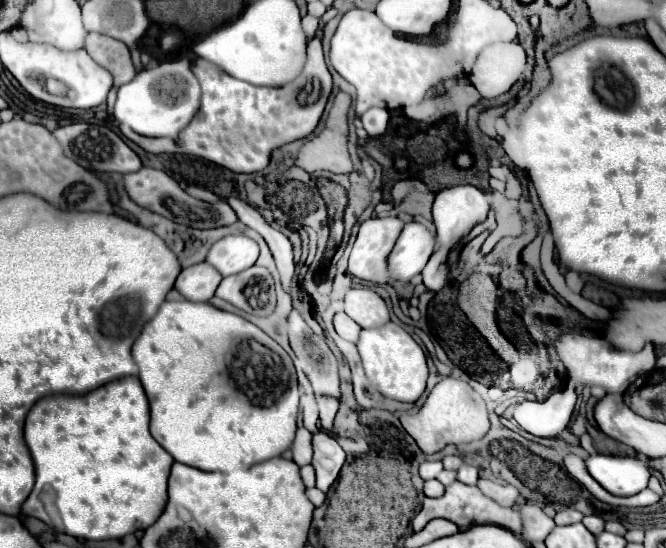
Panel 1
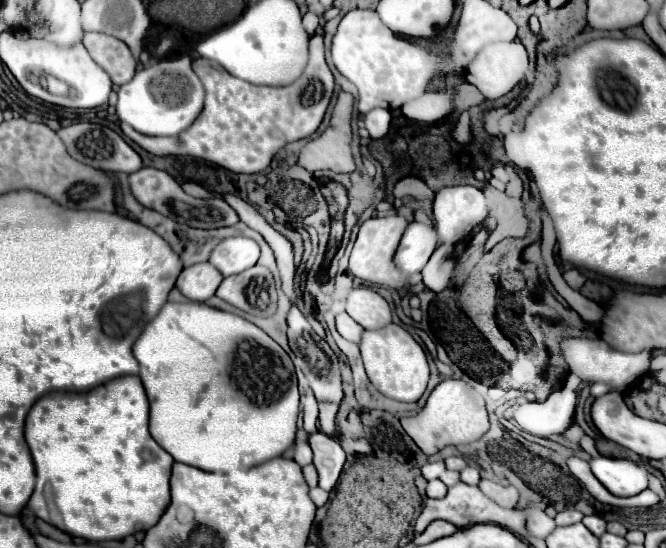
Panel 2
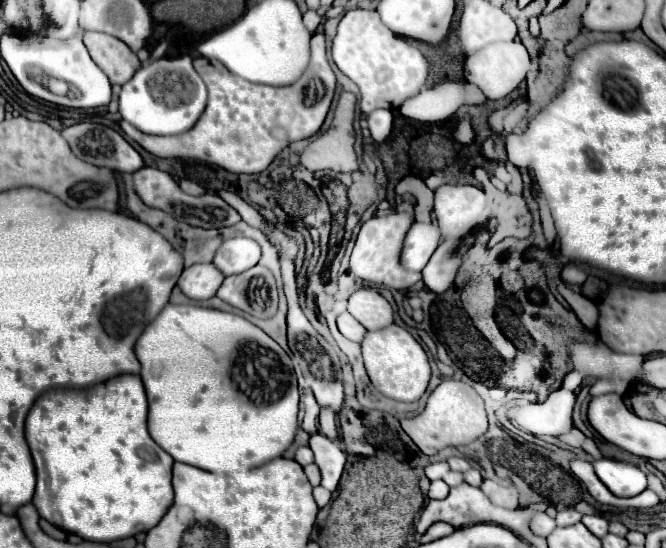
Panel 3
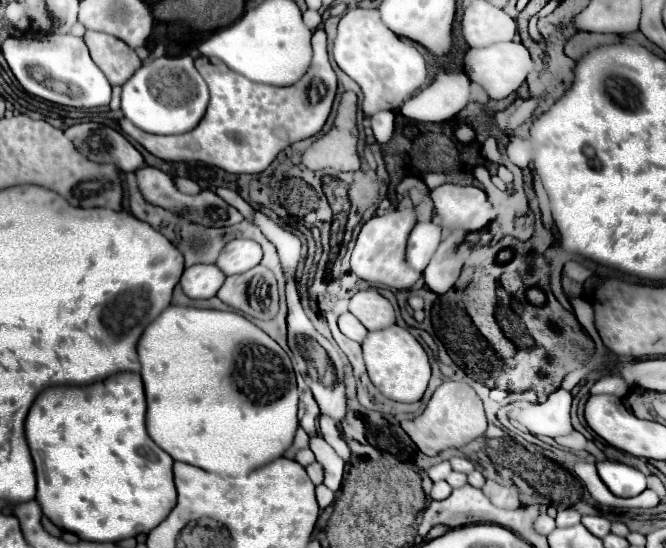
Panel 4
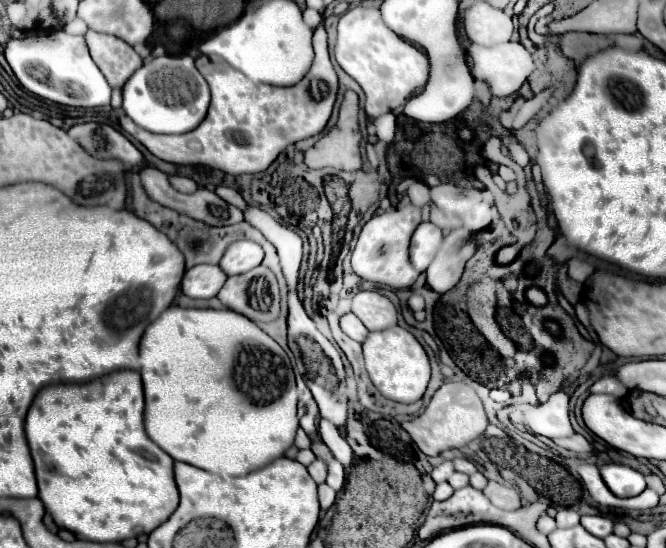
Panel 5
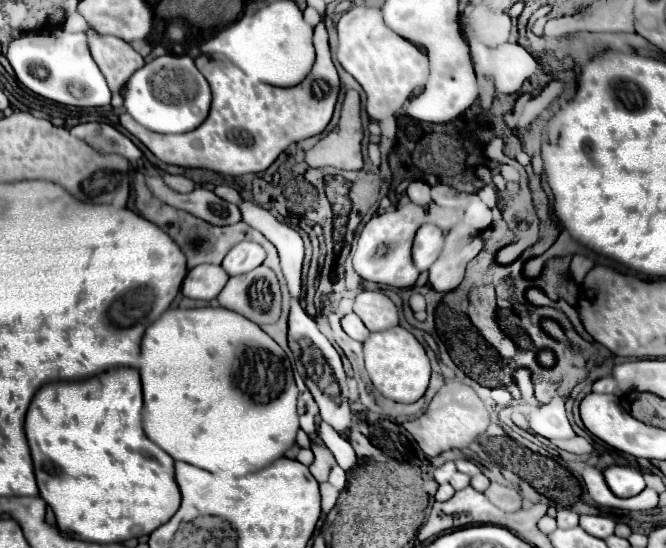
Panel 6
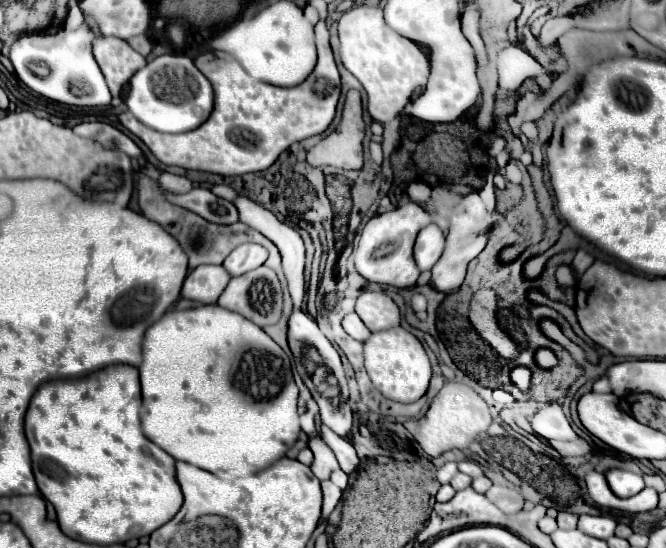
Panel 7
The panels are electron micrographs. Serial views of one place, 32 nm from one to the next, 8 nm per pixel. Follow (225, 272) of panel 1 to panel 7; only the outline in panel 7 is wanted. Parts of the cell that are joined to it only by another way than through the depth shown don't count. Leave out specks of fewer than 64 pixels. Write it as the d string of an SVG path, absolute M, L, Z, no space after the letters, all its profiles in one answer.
M246 242L246 244L240 244L238 248L234 248L222 266L230 272L230 276L242 276L248 270L262 266L266 262L266 258L268 258L268 250L264 246Z

